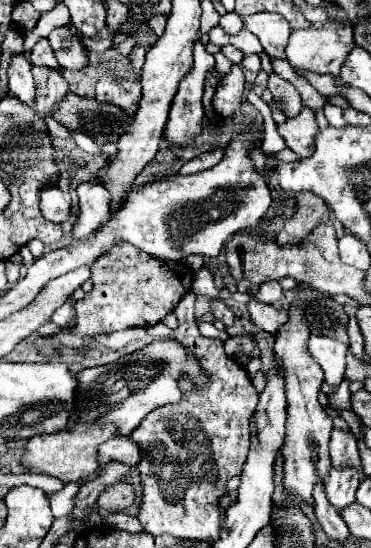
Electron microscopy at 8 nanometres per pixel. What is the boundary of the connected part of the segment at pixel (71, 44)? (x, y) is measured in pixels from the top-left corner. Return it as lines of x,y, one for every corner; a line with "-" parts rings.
73,25
53,29
47,39
55,53
55,59
65,71
75,73
89,65
89,53
83,45
83,37
77,33
77,29
73,29

